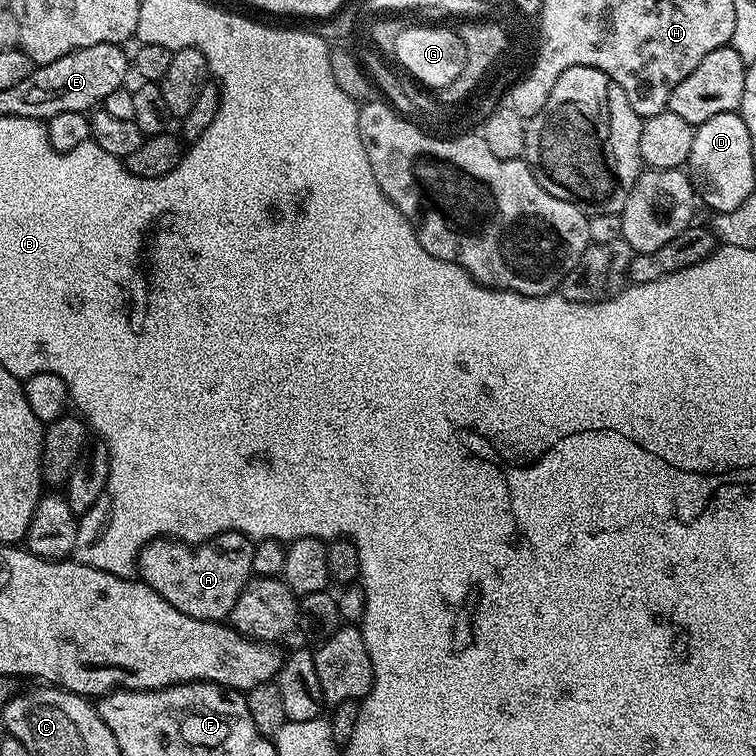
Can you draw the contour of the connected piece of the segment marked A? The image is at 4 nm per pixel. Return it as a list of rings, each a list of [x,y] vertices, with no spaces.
[[[223,532],[215,538],[209,538],[193,547],[190,544],[181,544],[175,538],[157,538],[151,540],[140,552],[138,561],[138,576],[145,584],[149,584],[153,590],[174,610],[182,610],[190,618],[199,620],[215,620],[224,622],[229,619],[242,594],[242,590],[253,579],[252,563],[254,562],[254,544],[248,537],[240,532]]]

